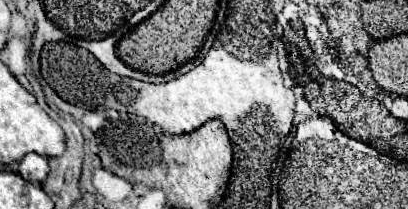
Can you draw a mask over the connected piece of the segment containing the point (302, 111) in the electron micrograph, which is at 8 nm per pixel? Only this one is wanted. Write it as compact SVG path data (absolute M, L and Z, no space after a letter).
M298 97L295 106L295 115L293 119L293 124L297 126L299 123L309 119L313 114L313 110L309 105L309 102L303 97Z

